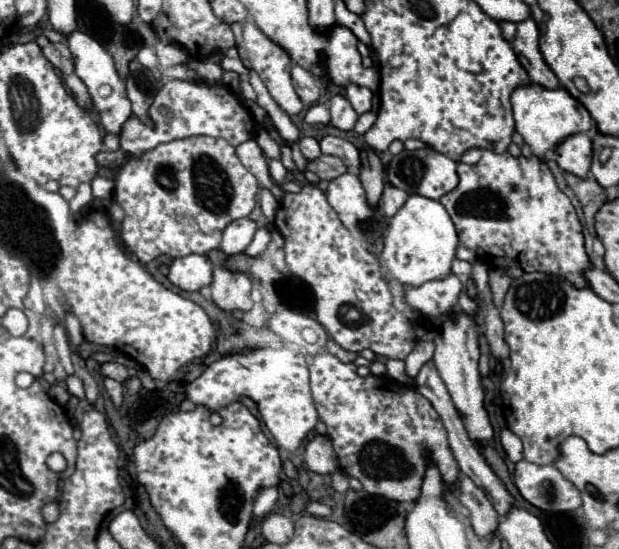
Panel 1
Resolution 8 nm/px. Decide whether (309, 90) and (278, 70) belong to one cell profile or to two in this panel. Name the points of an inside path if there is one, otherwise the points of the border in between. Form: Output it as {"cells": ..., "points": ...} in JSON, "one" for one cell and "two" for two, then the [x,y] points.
{"cells":"two","points":[[294,65],[290,73],[292,83],[295,87],[295,92],[297,92],[299,98],[301,98],[301,100],[303,101],[305,107]]}

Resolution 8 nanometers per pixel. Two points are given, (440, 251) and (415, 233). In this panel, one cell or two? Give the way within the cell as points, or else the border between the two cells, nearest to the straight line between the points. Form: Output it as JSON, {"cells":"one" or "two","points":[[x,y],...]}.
{"cells":"one","points":[[428,241]]}

